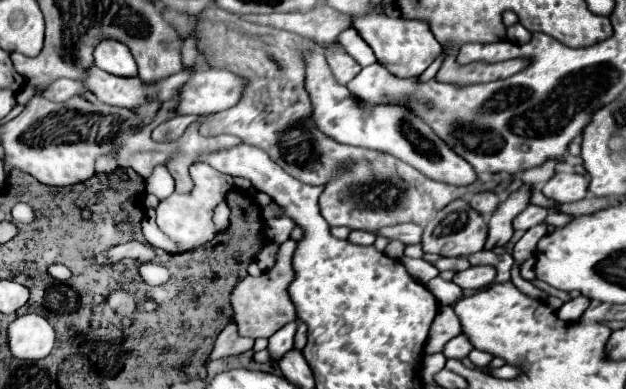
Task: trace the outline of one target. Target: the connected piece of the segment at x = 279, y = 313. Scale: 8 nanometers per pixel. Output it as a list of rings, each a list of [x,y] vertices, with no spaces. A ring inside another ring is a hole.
[[[292,238],[286,240],[286,242],[282,242],[278,246],[276,264],[270,270],[262,272],[260,278],[246,276],[234,288],[234,292],[232,292],[232,308],[234,308],[234,322],[238,324],[240,336],[248,336],[248,338],[270,338],[284,324],[296,320],[294,306],[290,304],[288,292],[286,292],[290,280],[294,278],[294,270],[292,270],[292,264],[290,264],[290,256],[292,256],[292,250],[294,248],[296,248],[296,242]]]

